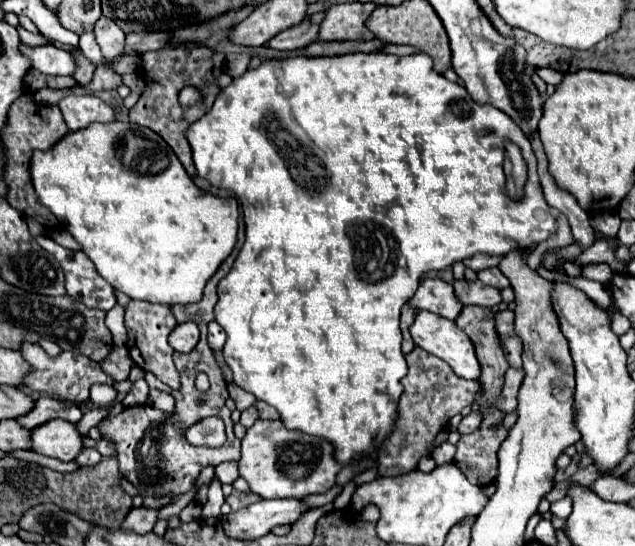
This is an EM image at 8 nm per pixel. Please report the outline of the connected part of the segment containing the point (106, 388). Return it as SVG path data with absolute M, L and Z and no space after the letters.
M96 383L92 385L90 389L90 401L98 407L106 407L110 405L114 399L116 399L118 391L112 387L112 385L102 385L102 383Z

